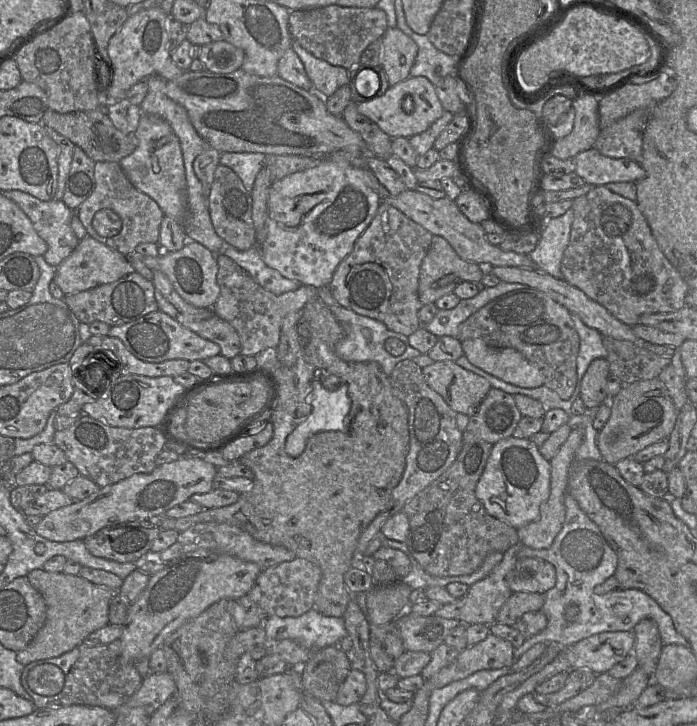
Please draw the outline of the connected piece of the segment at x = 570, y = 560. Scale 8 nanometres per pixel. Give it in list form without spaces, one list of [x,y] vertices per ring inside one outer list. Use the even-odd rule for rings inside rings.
[[[566,492],[564,496],[565,519],[563,526],[555,537],[550,548],[533,549],[522,545],[517,558],[540,558],[551,563],[555,567],[556,582],[553,588],[544,596],[541,611],[546,615],[548,624],[539,634],[525,639],[523,644],[514,649],[514,662],[537,643],[558,643],[560,646],[571,646],[580,640],[602,632],[632,631],[627,630],[628,622],[620,615],[627,614],[632,605],[624,600],[626,594],[636,589],[615,589],[606,594],[595,594],[594,588],[602,584],[607,578],[613,576],[617,569],[617,554],[609,546],[597,525],[581,510],[576,500]],[[620,600],[627,604],[614,605],[616,615],[610,609],[612,601]],[[570,604],[579,607],[579,614],[574,621],[568,621],[565,617],[565,609]]]

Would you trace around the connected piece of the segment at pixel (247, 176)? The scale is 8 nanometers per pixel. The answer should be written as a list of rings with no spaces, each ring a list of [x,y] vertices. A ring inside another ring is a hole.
[[[222,152],[219,164],[232,169],[248,192],[252,191],[256,176],[264,166],[266,155],[255,152]]]

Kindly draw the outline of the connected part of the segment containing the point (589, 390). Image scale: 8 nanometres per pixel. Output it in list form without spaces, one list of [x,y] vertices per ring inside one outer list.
[[[595,359],[587,368],[580,388],[580,399],[586,408],[600,407],[607,399],[606,381],[610,375],[606,359]]]

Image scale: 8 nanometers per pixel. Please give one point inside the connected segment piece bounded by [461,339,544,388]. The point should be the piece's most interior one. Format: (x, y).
(507, 364)

